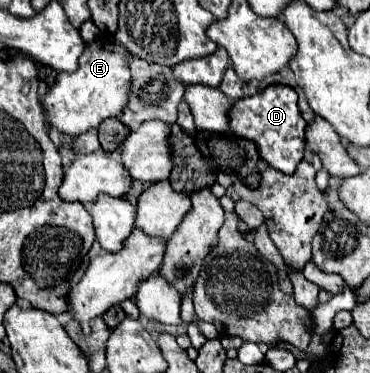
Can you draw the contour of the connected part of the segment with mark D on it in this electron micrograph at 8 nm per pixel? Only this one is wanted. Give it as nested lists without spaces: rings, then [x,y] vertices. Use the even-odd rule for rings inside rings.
[[[269,85],[257,95],[247,99],[237,99],[229,111],[229,127],[235,135],[253,141],[259,155],[273,169],[291,175],[297,163],[303,159],[305,151],[305,119],[297,107],[297,93],[287,85]]]

